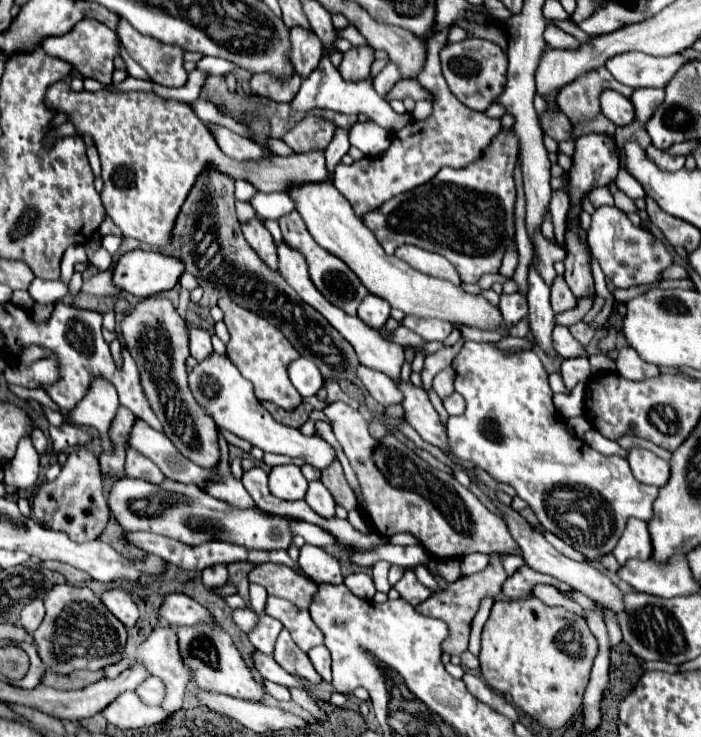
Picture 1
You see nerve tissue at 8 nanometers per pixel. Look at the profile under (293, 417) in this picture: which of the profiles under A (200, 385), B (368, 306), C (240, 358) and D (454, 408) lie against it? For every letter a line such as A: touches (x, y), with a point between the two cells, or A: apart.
A: touches (275, 418)
B: apart
C: touches (283, 407)
D: apart

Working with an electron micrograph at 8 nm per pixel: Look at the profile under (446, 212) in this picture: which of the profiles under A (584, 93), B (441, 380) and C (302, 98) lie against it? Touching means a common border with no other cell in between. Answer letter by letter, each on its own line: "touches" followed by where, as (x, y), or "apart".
A: apart
B: apart
C: apart

